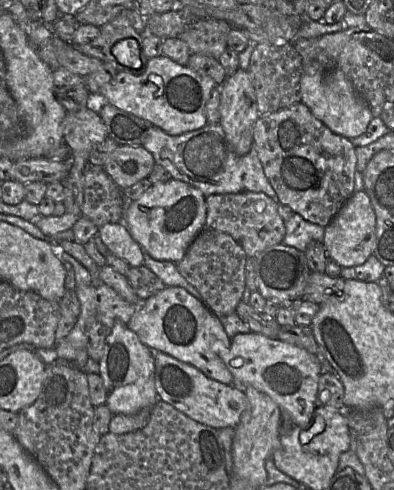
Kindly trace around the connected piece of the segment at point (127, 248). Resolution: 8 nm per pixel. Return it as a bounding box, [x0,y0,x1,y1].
[97,223,144,267]

